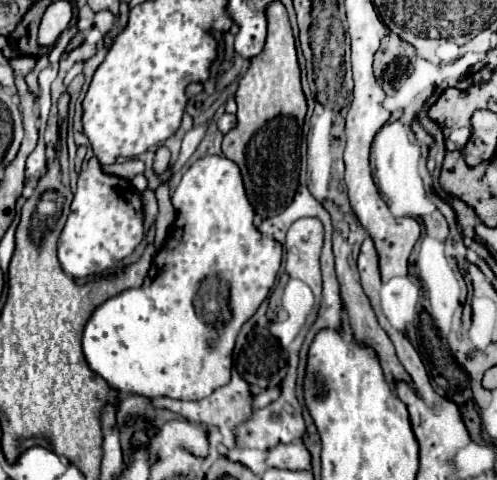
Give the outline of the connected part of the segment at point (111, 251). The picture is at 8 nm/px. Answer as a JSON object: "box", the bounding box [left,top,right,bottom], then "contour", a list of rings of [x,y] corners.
{"box":[59,156,143,278],"contour":[[[93,156],[79,174],[77,192],[71,202],[65,228],[59,236],[59,262],[73,278],[99,274],[127,258],[143,240],[143,202],[137,202],[135,188],[119,176],[103,172]]]}

